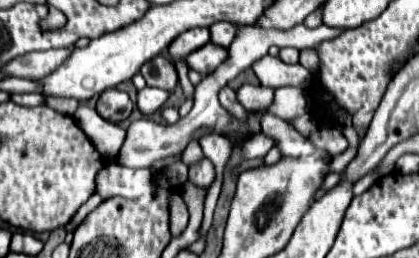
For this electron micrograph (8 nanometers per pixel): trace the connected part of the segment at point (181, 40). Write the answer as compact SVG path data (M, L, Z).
M204 27L190 29L190 31L184 31L182 35L178 35L178 37L170 43L168 53L170 53L172 59L180 59L180 57L190 55L194 49L200 49L200 47L206 45L208 41L210 41L208 29L204 29Z

